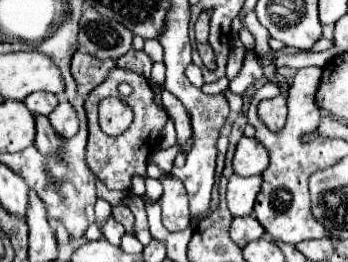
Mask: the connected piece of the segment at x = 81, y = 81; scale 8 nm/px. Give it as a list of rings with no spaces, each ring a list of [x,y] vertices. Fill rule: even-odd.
[[[79,50],[71,58],[71,74],[77,82],[77,90],[81,96],[87,96],[95,86],[99,86],[107,78],[111,68],[115,68],[113,60],[99,60]]]

